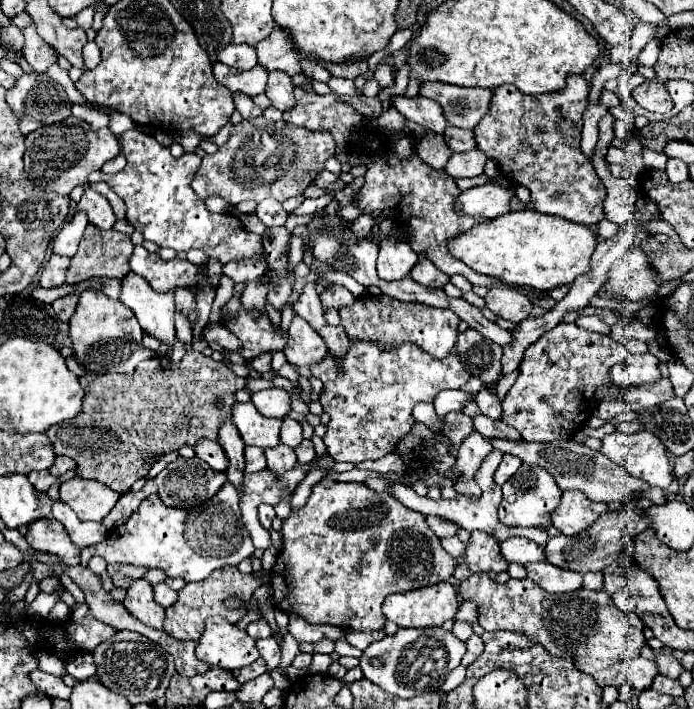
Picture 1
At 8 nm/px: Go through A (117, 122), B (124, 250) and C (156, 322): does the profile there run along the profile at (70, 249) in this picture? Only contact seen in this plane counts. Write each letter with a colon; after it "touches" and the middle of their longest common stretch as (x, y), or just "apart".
A: apart
B: touches (80, 241)
C: apart

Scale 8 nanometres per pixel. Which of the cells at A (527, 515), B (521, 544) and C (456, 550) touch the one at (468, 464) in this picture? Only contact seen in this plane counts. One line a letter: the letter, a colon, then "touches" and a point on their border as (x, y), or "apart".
A: apart
B: apart
C: apart

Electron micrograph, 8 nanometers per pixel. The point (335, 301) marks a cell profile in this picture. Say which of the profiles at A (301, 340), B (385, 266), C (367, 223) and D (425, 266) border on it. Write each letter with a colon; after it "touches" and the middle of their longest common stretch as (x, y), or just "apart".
A: apart
B: apart
C: apart
D: apart

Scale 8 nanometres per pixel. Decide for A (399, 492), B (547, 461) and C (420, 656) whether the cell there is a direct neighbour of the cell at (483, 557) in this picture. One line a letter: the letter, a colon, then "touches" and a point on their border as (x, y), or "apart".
A: touches (487, 533)
B: apart
C: apart

